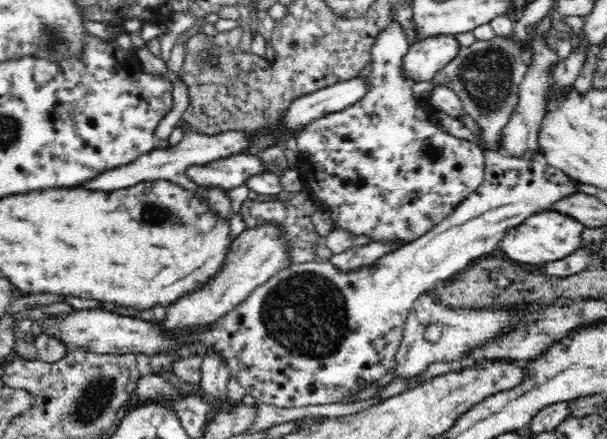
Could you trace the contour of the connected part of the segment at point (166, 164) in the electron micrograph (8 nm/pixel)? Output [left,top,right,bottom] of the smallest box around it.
[71,128,247,192]

